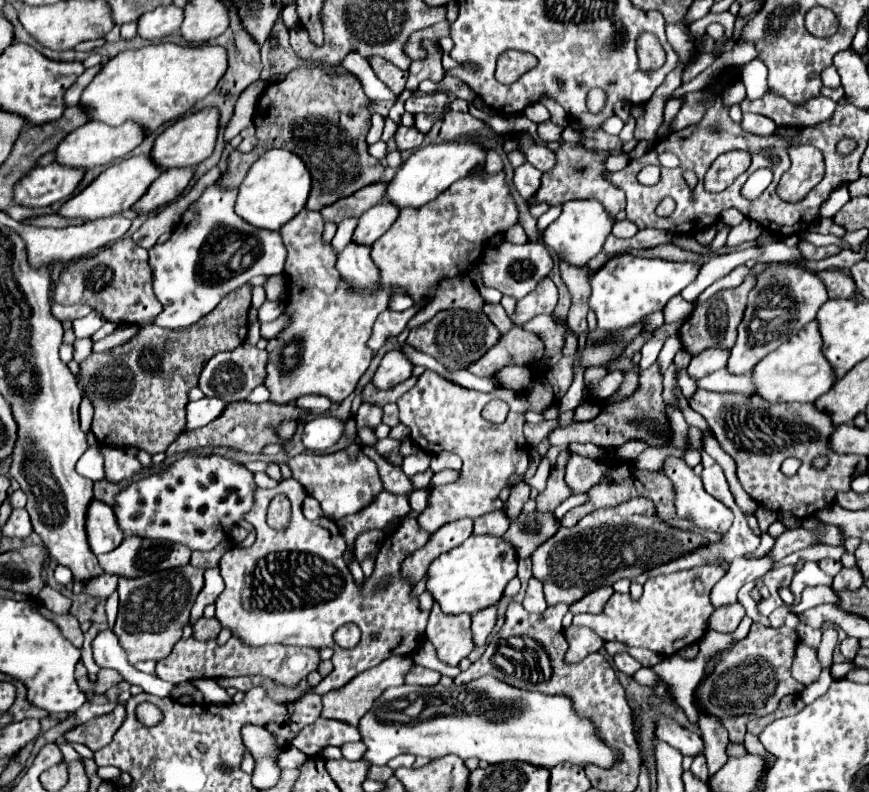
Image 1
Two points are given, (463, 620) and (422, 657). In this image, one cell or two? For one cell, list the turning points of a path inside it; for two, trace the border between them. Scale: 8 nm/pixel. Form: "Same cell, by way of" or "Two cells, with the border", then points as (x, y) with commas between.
Two cells, with the border (426, 639), (432, 642), (434, 648), (436, 648), (436, 652), (440, 660), (443, 660), (445, 663), (448, 663), (452, 666), (458, 665)

